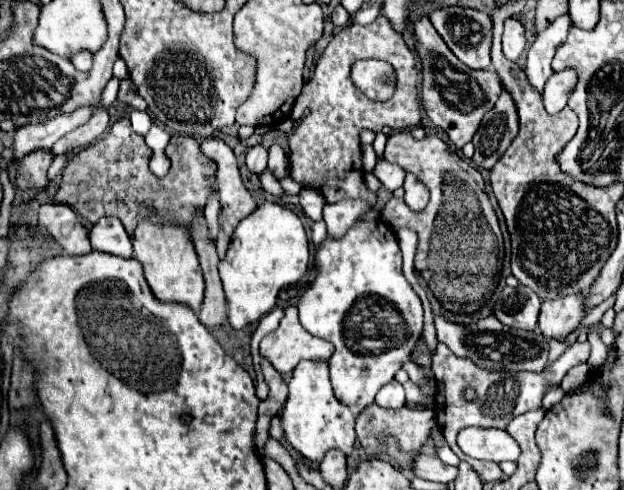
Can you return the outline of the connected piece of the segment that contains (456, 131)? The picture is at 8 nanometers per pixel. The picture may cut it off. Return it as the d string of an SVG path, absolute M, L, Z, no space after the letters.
M427 17L415 19L415 45L423 61L423 87L421 87L423 107L429 119L449 135L451 143L457 149L461 149L465 143L473 139L483 115L489 109L493 109L495 101L499 99L501 95L499 77L493 71L473 71L467 65L463 65L449 51L445 41L441 41L441 37L435 33Z

